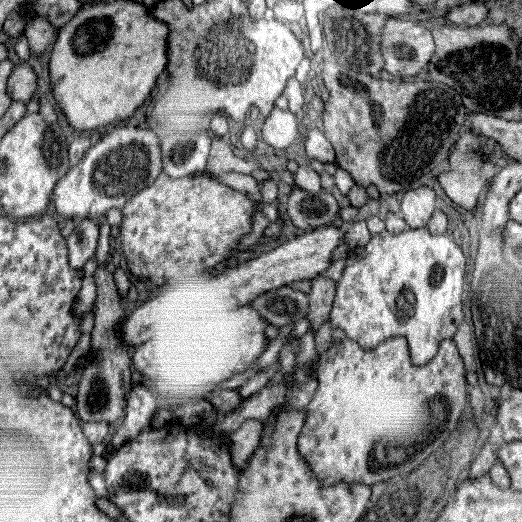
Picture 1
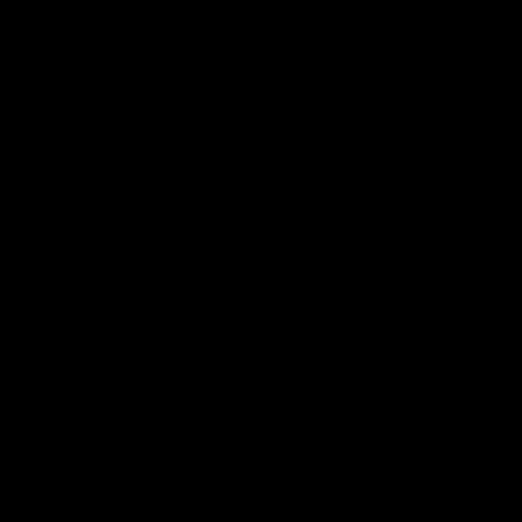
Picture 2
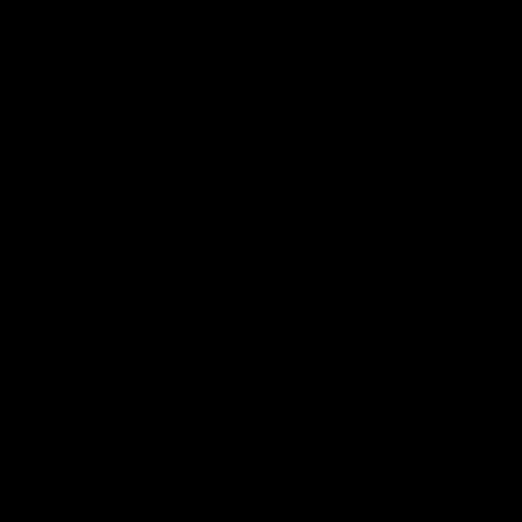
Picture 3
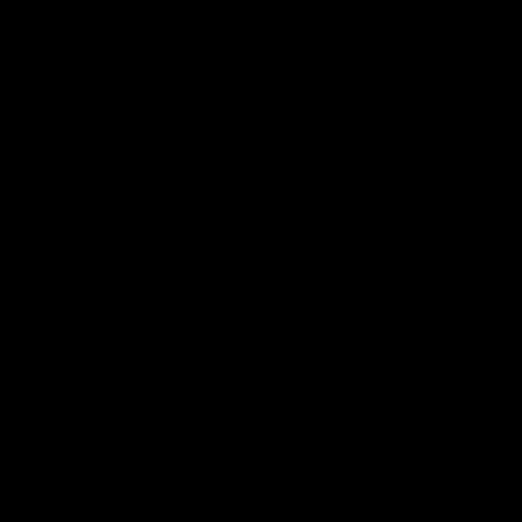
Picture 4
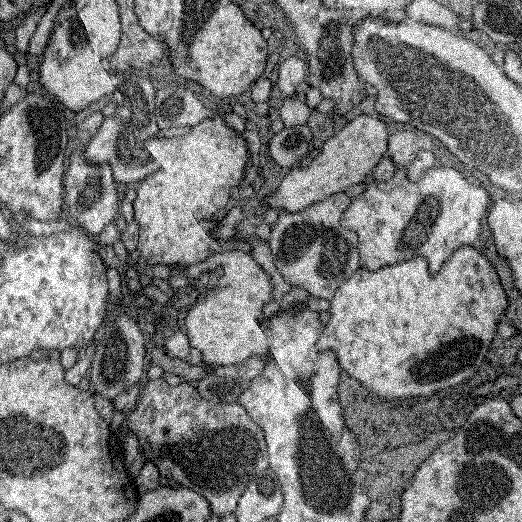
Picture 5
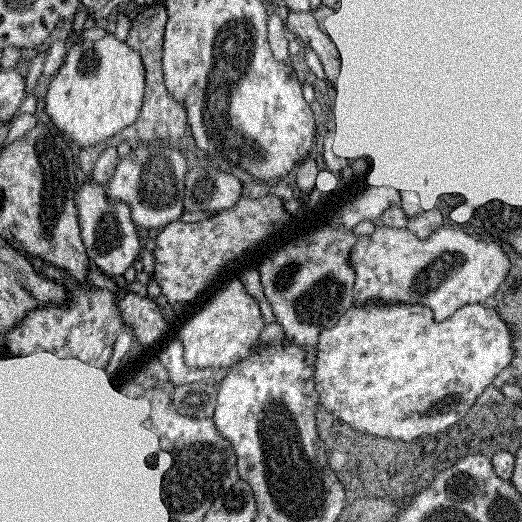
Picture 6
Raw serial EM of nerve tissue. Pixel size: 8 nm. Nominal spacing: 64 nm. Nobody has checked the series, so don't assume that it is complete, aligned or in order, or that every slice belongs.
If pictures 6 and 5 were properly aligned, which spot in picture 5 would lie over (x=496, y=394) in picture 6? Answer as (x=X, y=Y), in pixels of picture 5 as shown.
(x=506, y=340)

